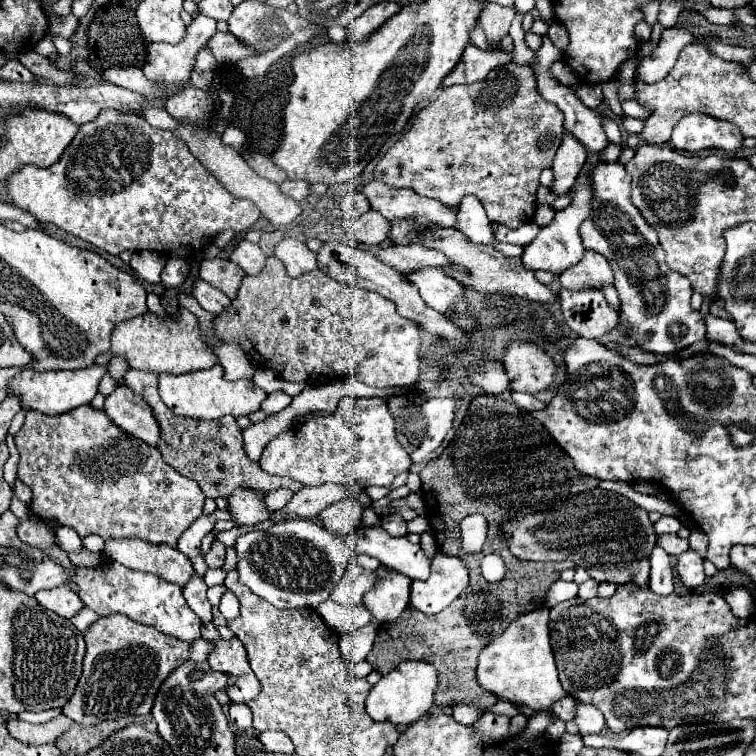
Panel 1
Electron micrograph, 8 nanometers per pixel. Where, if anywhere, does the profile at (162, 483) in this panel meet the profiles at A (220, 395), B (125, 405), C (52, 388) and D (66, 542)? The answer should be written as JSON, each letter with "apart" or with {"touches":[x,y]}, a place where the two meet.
{"A":"apart","B":{"touches":[126,432]},"C":{"touches":[57,415]},"D":{"touches":[74,530]}}

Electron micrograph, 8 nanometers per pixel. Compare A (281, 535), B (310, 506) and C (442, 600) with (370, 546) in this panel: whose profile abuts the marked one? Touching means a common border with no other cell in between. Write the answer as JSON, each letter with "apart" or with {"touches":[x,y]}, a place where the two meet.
{"A":{"touches":[354,545]},"B":"apart","C":{"touches":[429,573]}}

